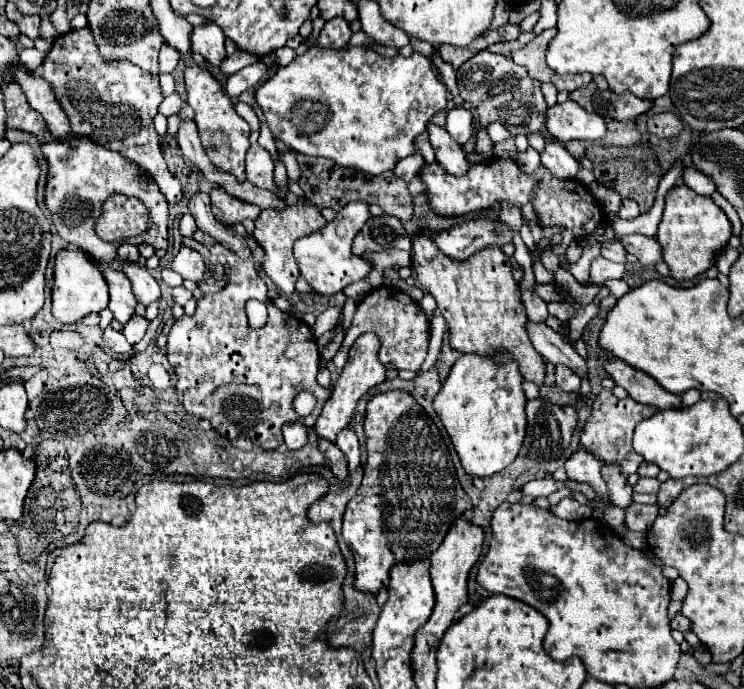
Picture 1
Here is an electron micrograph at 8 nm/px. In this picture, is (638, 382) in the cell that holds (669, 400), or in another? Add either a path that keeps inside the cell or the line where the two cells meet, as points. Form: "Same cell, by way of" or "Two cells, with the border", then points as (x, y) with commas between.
Same cell, by way of (654, 391)

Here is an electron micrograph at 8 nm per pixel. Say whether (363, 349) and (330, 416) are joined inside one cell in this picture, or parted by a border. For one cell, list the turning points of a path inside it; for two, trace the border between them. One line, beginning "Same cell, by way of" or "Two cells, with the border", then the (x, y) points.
Same cell, by way of (341, 402)

